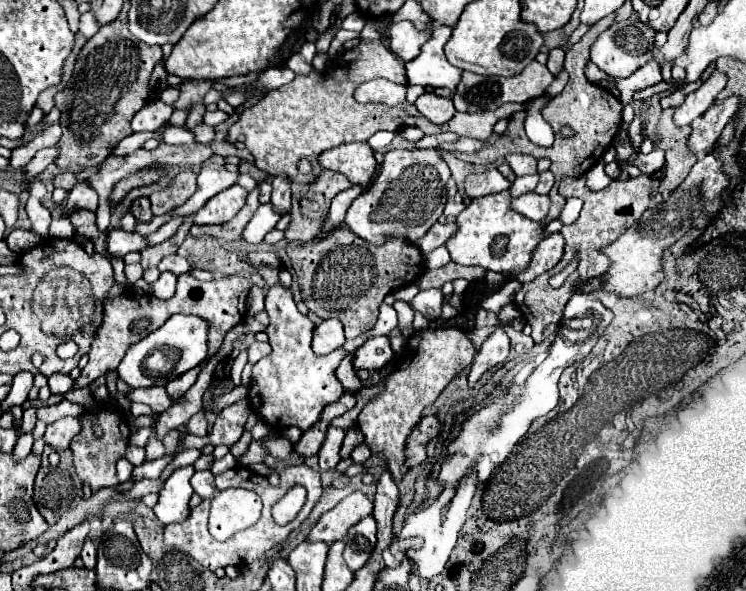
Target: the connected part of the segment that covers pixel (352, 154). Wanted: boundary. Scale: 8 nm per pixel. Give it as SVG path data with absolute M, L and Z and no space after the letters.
M351 143L329 149L319 157L319 165L323 169L343 173L351 185L359 185L363 189L369 189L369 183L377 171L373 149L367 143Z

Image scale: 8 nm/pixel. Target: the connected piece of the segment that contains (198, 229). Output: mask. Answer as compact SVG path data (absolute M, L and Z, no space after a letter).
M259 189L251 191L249 197L247 197L247 203L243 205L243 209L227 223L221 223L221 225L193 225L191 227L191 235L193 237L201 237L201 235L213 235L217 239L223 239L223 241L235 241L241 237L241 231L243 227L247 225L247 221L251 219L251 215L255 213L255 209L259 207Z

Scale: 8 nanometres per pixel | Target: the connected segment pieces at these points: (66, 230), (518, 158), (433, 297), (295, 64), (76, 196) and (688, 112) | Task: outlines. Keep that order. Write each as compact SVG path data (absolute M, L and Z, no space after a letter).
M52 219L51 229L49 229L49 235L53 239L71 239L75 235L75 225L69 221L69 219Z
M509 153L505 157L509 167L515 171L515 175L535 175L537 173L537 159L533 155L523 153Z
M427 289L427 291L419 291L415 295L415 299L411 301L413 311L423 313L429 321L441 315L441 307L443 307L443 293L441 289Z
M295 53L287 63L285 63L291 71L295 71L295 73L301 73L301 75L307 75L313 70L313 67L303 59L303 55L299 55L299 53Z
M77 183L75 189L69 191L67 209L63 209L63 217L69 217L73 211L79 211L79 209L87 209L87 211L95 211L97 209L97 195L85 183L81 183L81 185Z
M715 71L699 89L689 93L685 97L685 101L675 109L675 115L673 115L675 125L679 125L679 127L689 125L693 119L703 115L711 107L715 97L723 91L725 83L727 83L727 77L723 73Z

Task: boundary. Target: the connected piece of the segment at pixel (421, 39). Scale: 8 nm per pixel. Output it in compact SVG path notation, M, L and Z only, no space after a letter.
M399 21L391 25L389 29L389 39L391 39L391 51L401 59L401 61L411 61L419 55L421 45L431 37L429 31L415 31L413 23L409 21Z

